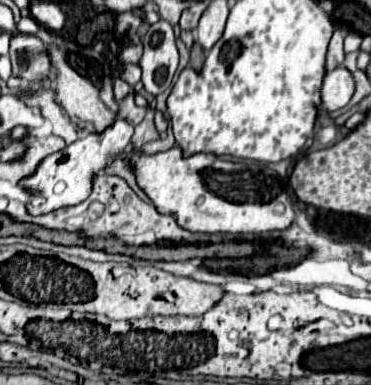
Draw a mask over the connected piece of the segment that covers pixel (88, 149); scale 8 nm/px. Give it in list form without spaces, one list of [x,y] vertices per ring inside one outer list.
[[[118,118],[104,132],[90,132],[84,138],[76,140],[74,144],[66,146],[64,150],[54,152],[48,158],[44,158],[32,176],[20,180],[22,188],[26,188],[30,192],[38,192],[40,196],[46,198],[46,202],[38,208],[28,206],[28,212],[30,214],[44,214],[44,212],[64,208],[64,206],[74,206],[74,204],[80,204],[82,200],[86,200],[92,190],[92,176],[98,170],[102,170],[104,166],[108,166],[118,154],[124,152],[124,148],[130,144],[132,132],[134,132],[134,126],[128,120]]]

